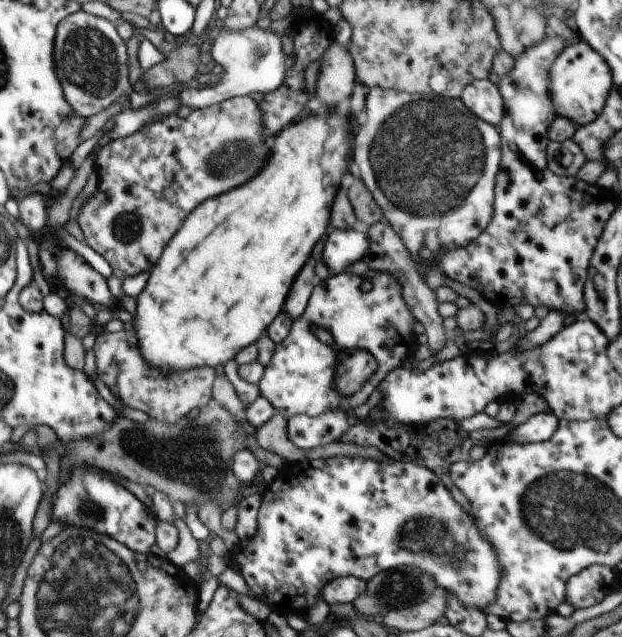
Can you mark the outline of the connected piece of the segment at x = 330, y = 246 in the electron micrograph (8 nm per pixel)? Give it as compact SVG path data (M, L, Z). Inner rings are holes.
M331 229L323 247L323 261L333 275L345 269L345 263L361 261L369 251L369 237L356 229Z

